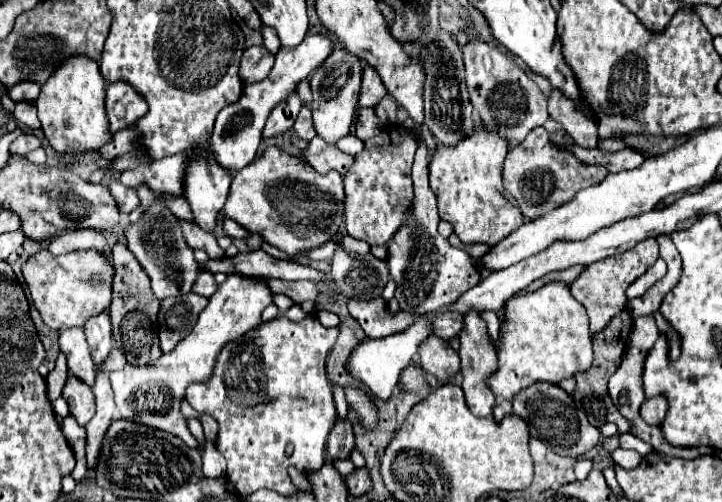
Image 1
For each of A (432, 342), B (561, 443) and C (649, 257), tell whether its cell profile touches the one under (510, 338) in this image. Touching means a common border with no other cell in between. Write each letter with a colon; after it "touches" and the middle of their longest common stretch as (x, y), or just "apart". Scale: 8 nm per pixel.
A: apart
B: touches (527, 387)
C: touches (583, 306)

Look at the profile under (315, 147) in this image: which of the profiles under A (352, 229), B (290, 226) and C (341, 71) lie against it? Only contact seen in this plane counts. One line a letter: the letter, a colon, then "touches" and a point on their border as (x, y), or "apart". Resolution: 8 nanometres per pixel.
A: touches (349, 165)
B: touches (320, 172)
C: touches (325, 141)

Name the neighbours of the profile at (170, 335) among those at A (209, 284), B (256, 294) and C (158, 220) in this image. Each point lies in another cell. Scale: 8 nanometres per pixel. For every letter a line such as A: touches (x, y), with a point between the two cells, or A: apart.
A: touches (200, 294)
B: touches (191, 329)
C: touches (176, 295)

